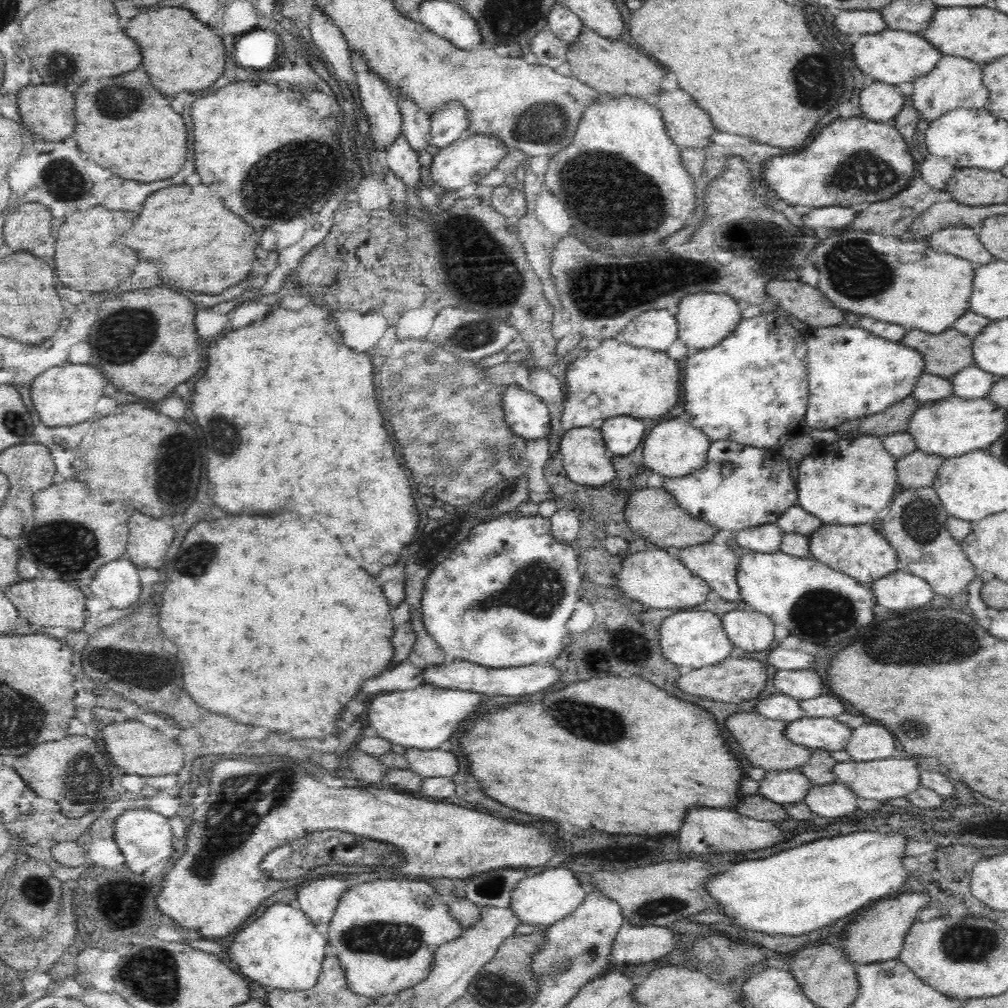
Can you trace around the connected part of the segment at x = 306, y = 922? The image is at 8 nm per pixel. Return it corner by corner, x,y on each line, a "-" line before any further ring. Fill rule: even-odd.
288,904
270,906
256,922
236,934
230,954
239,962
238,972
271,989
308,990
316,986
326,956
328,938
318,932
316,925
302,909

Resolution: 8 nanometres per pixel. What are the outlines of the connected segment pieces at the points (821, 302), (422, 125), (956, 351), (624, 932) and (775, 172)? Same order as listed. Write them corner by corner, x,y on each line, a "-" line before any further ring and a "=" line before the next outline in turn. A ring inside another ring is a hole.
773,280
767,284
769,296
777,299
779,306
787,315
793,315
807,326
815,328
836,326
844,320
846,311
833,305
833,302
817,287
812,287
798,280
=
398,90
391,91
399,104
403,116
403,135
406,137
406,142
410,143
410,147
419,154
426,151
426,148
431,144
431,120
428,113
420,109
416,103
410,99
404,99
=
950,328
940,334
930,334
929,332
912,329
904,335
900,342
920,352
924,356
925,372
939,377
950,379
951,376
954,376
963,368
975,365
972,348
973,339
954,328
=
624,922
610,948
607,964
652,962
675,949
675,934
668,927
634,927
=
857,115
833,120
800,152
769,158
763,166
763,175
766,186
790,204
806,208
863,207
903,192
911,184
916,166
895,125

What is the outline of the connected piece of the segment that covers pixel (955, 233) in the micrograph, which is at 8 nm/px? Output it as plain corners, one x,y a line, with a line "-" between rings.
968,227
943,228
931,234
927,243
936,252
946,252
969,260
976,269
995,260
995,256
982,244
978,233

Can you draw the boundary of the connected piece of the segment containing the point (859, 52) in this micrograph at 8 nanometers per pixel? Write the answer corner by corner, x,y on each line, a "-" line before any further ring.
891,28
876,34
856,37
852,55
857,68
868,78
894,85
902,84
902,82
912,83
913,80
926,76
934,70
936,64
944,56
939,49
928,43
922,33
892,30

